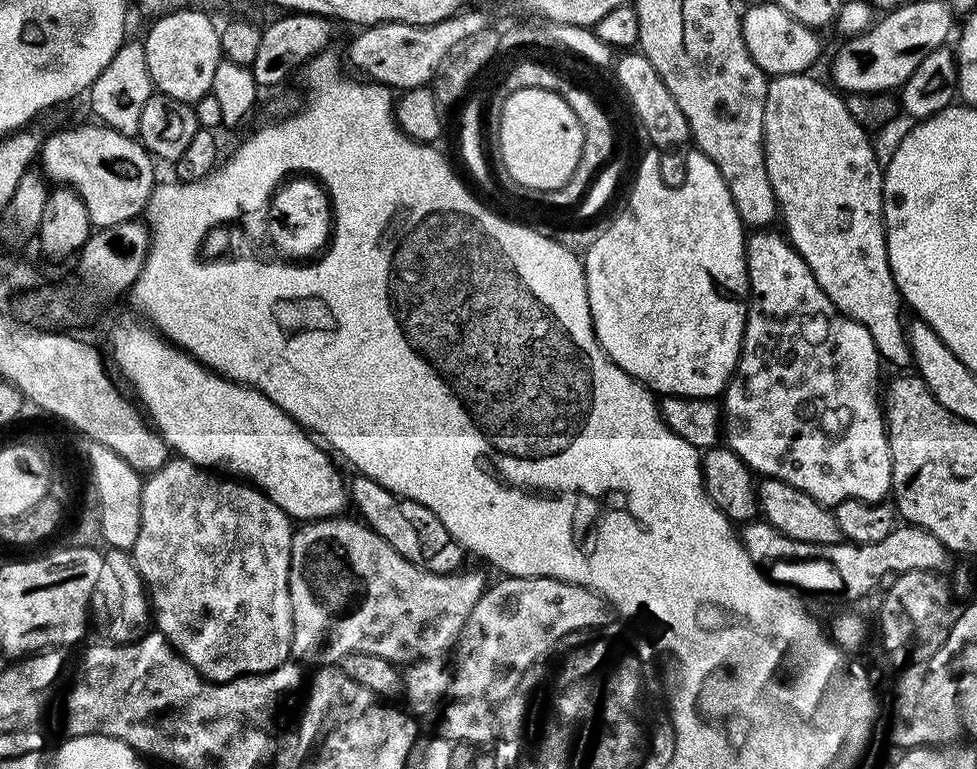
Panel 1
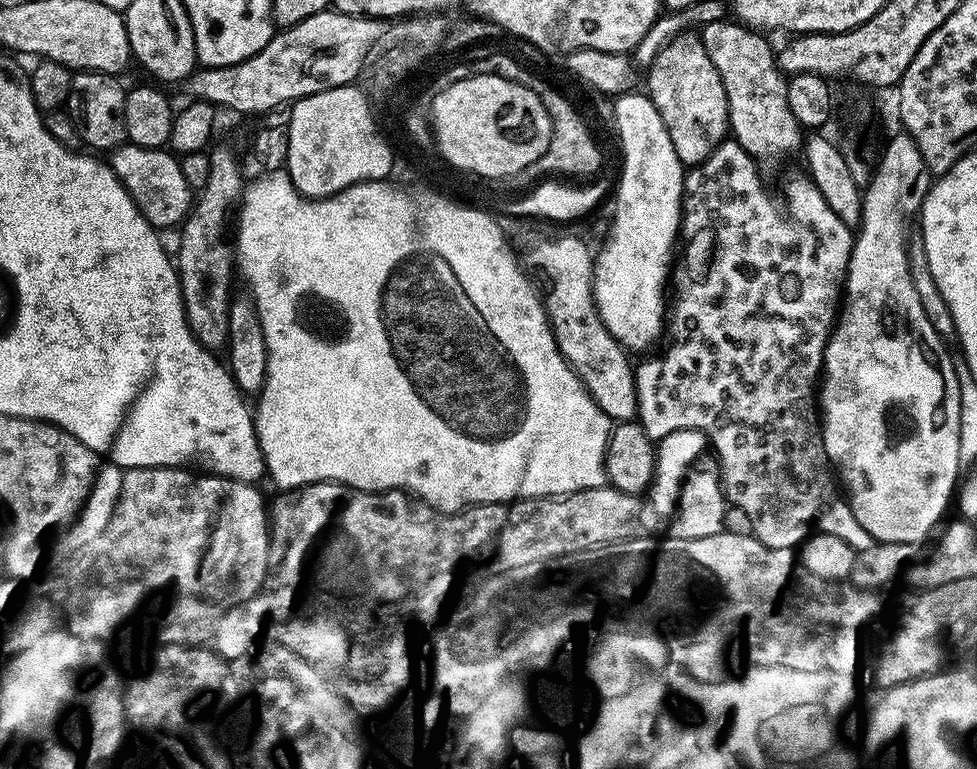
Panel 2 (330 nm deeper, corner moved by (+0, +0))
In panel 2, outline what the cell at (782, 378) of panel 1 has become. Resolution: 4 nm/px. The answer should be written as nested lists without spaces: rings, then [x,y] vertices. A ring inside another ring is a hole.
[[[728,138],[702,163],[687,169],[684,177],[684,211],[679,239],[688,240],[688,249],[681,256],[679,253],[670,272],[670,315],[666,320],[666,332],[669,337],[672,335],[672,341],[661,356],[649,355],[644,358],[649,360],[635,365],[638,422],[644,428],[645,434],[653,438],[659,438],[683,428],[693,428],[707,436],[711,451],[720,465],[720,479],[724,486],[725,497],[733,509],[741,508],[748,515],[753,528],[751,531],[756,539],[766,546],[796,550],[799,549],[800,543],[803,545],[811,541],[815,535],[833,536],[842,538],[842,542],[850,542],[850,546],[868,554],[876,548],[878,541],[869,532],[862,530],[858,518],[854,518],[851,506],[842,495],[830,471],[828,455],[824,449],[822,420],[818,415],[818,381],[822,376],[828,337],[832,334],[838,315],[838,305],[842,300],[842,289],[848,275],[848,263],[852,257],[854,232],[827,205],[826,198],[819,192],[815,182],[804,174],[794,177],[785,186],[784,196],[788,201],[784,204],[784,212],[788,216],[783,216],[779,206],[768,197],[768,192],[764,189],[756,168],[758,169],[757,161],[752,159],[750,153],[742,150],[742,146],[735,140]]]

